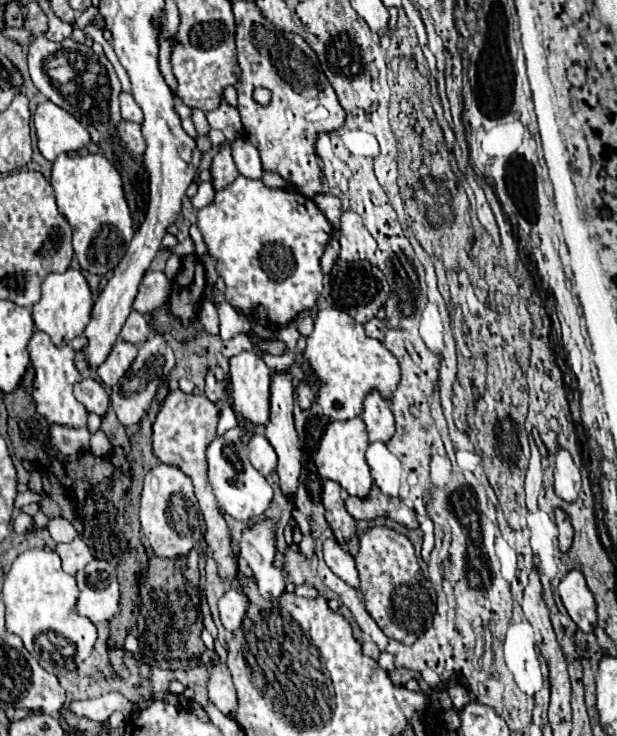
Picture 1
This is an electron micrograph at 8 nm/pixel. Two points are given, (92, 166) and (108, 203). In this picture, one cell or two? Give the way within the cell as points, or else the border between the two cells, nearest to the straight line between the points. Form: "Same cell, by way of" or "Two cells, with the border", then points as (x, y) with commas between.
Same cell, by way of (105, 181)

